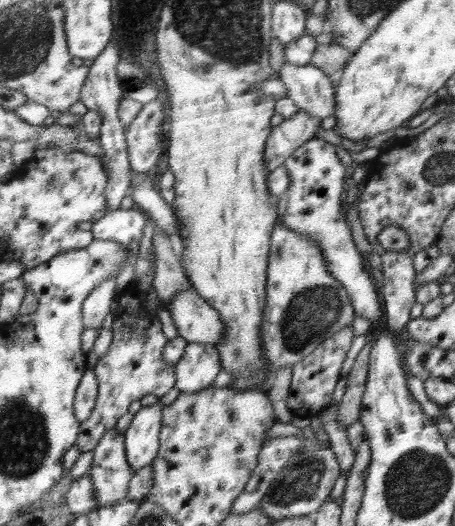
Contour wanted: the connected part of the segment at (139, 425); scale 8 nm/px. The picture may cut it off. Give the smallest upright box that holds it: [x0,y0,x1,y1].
[124,403,163,472]

